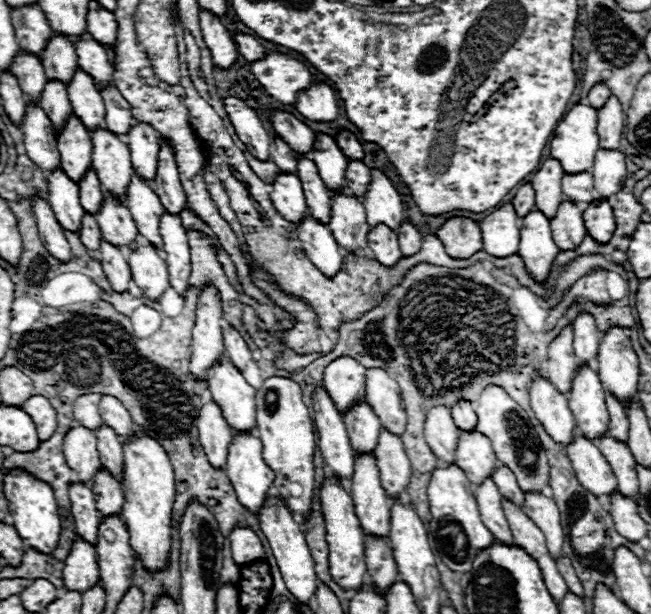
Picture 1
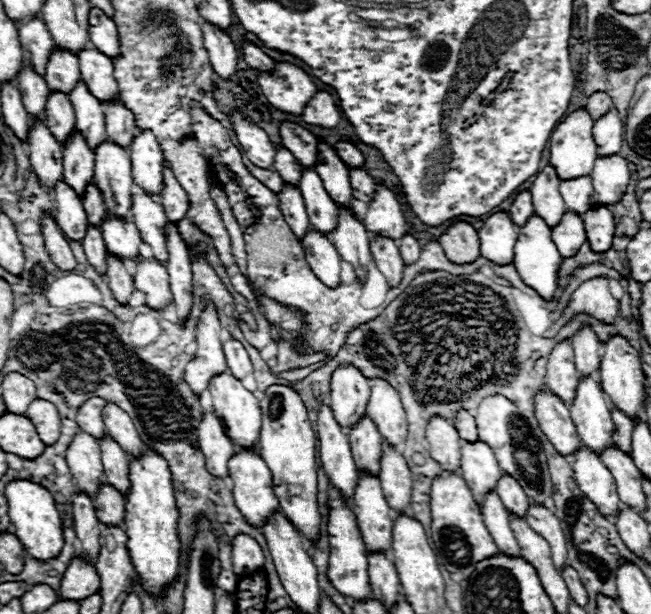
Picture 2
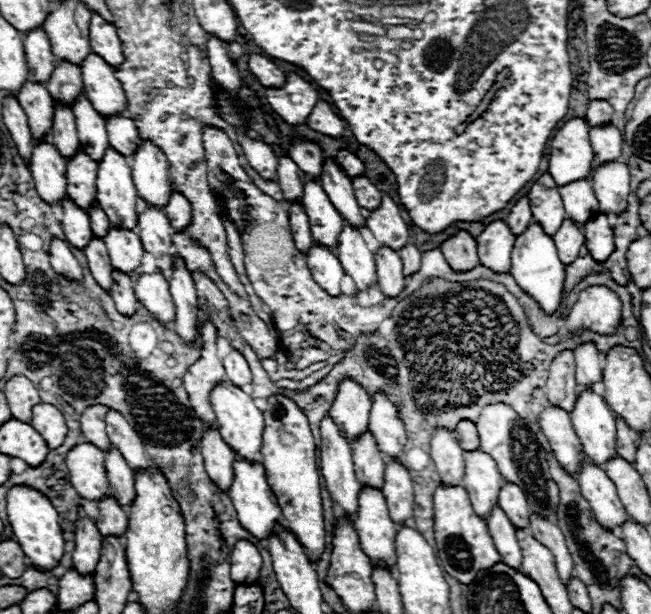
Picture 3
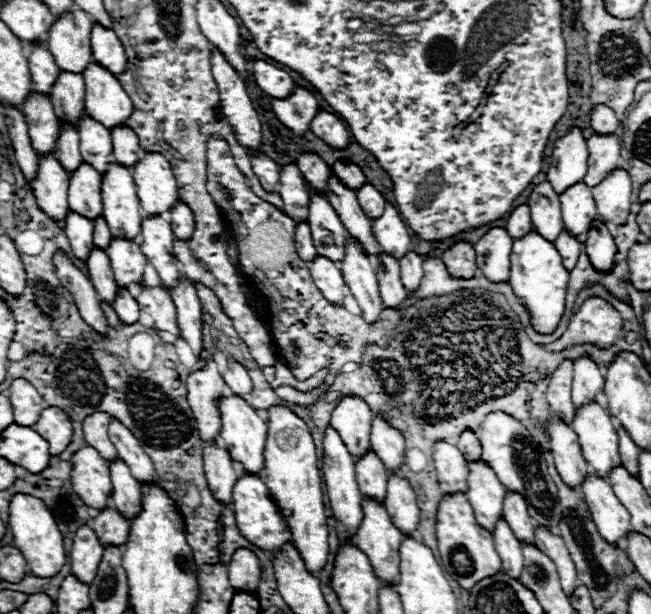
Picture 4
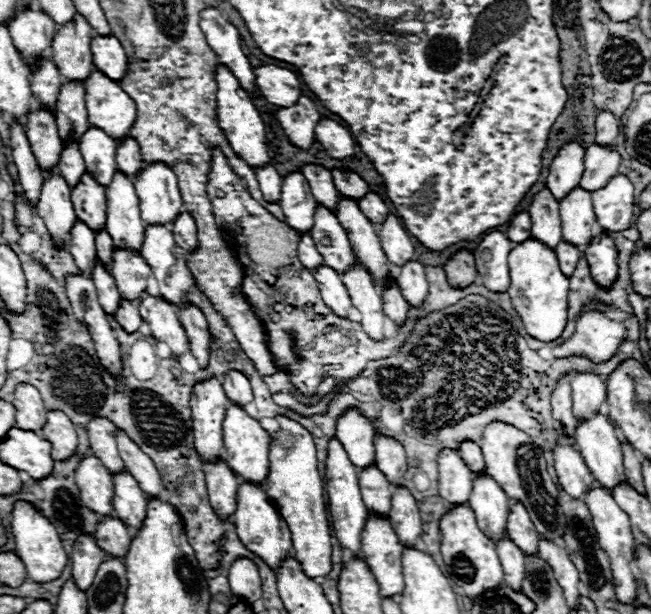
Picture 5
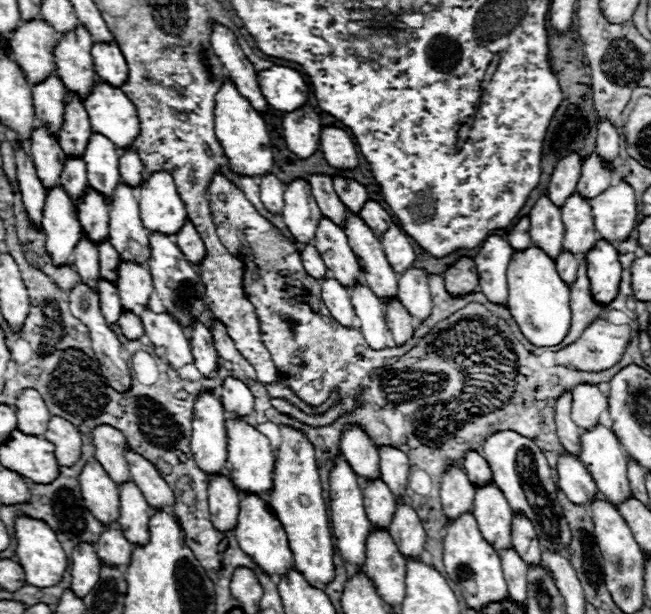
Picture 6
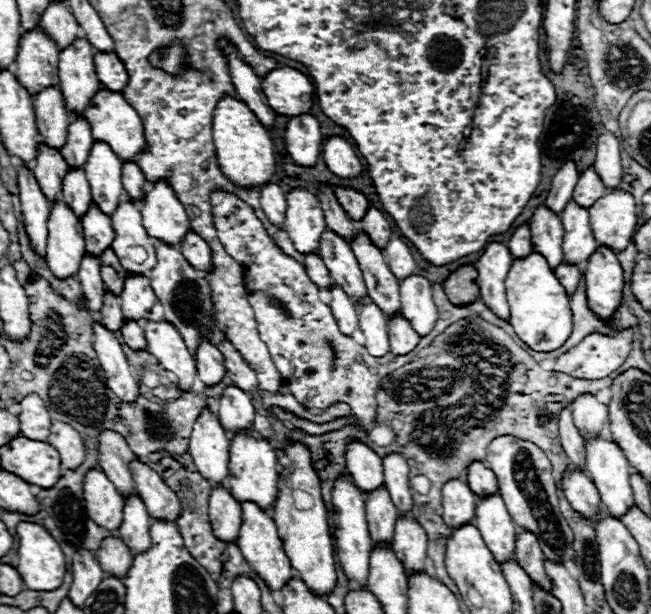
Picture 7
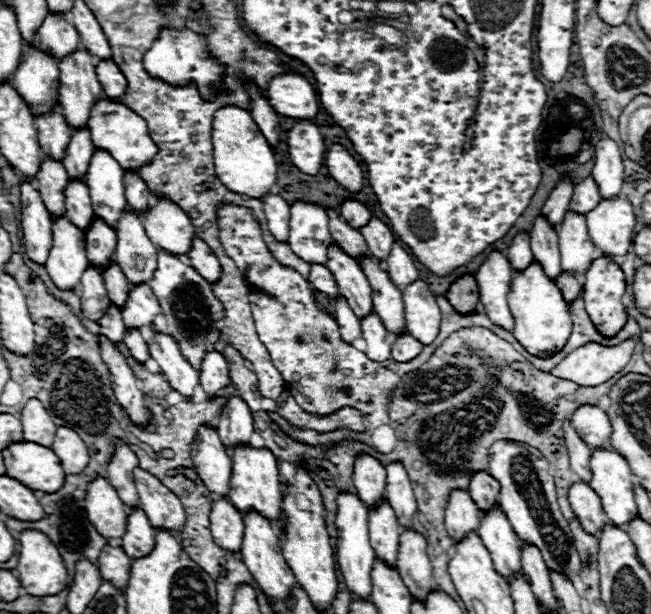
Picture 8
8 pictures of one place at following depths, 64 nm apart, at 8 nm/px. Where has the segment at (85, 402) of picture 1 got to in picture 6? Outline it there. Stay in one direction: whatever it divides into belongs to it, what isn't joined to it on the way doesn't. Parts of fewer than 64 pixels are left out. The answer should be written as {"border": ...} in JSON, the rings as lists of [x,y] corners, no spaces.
{"border":[[[100,424],[100,428],[94,428],[92,432],[92,444],[94,444],[94,456],[102,464],[102,468],[108,472],[108,476],[122,484],[130,480],[128,474],[128,462],[124,460],[124,436],[116,428],[108,424]]]}

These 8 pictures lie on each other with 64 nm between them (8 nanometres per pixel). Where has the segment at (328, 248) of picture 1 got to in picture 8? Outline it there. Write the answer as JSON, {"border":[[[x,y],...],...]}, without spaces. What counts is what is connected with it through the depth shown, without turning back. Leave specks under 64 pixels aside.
{"border":[[[336,296],[336,300],[332,302],[334,306],[334,316],[336,316],[336,322],[340,326],[340,334],[346,342],[352,342],[362,330],[360,330],[360,320],[358,316],[352,312],[352,308],[348,306],[348,300],[344,296]]]}

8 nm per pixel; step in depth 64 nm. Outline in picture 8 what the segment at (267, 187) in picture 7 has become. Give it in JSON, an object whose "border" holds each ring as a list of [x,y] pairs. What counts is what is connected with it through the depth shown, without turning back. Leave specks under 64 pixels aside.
{"border":[[[266,194],[262,198],[264,202],[264,214],[268,220],[270,232],[278,240],[288,240],[288,218],[290,218],[290,206],[288,202],[278,194]]]}

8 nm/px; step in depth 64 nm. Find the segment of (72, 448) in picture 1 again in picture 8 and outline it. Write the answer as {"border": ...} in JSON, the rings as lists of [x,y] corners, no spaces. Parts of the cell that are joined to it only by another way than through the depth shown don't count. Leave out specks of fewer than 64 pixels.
{"border":[[[96,476],[86,492],[86,516],[104,538],[120,538],[126,526],[126,504],[118,498],[112,484]]]}

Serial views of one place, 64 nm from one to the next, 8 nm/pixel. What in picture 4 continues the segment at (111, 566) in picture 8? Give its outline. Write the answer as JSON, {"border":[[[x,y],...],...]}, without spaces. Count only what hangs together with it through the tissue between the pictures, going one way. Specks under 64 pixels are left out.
{"border":[[[112,506],[104,508],[98,518],[94,518],[92,528],[96,530],[96,536],[100,542],[106,544],[126,544],[130,534],[130,522]]]}

